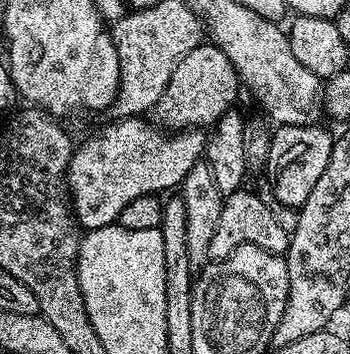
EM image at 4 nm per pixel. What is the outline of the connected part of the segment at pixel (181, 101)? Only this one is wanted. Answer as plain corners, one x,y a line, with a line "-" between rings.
205,43
190,51
190,55
174,67
174,75
170,75
170,83
166,83
166,91
162,91
162,99
156,104
155,124
168,131
203,130
204,125
215,126
220,116
237,104
239,93
242,93
242,82
234,63
226,59
219,47

